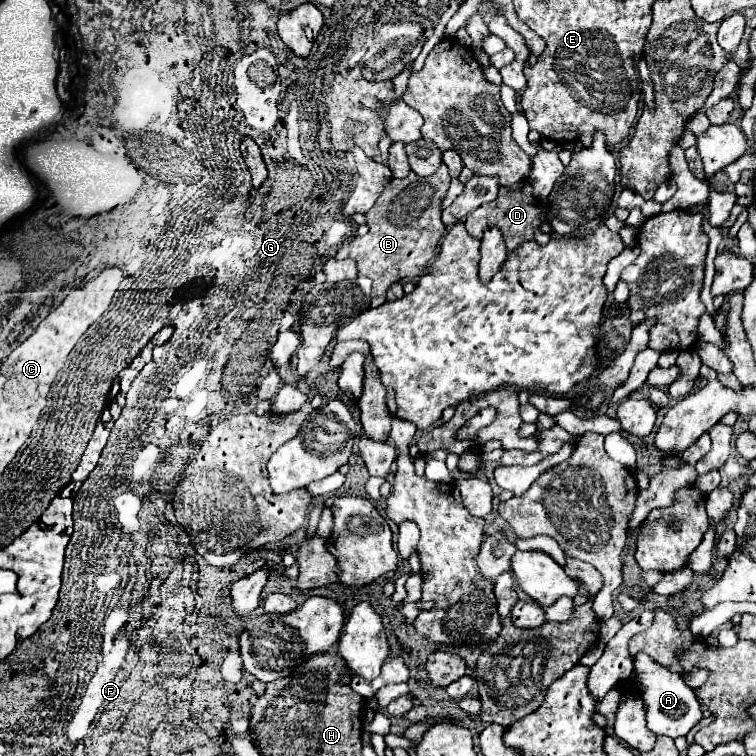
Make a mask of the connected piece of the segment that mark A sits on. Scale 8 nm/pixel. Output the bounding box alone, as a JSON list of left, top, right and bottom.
[630,653,702,739]

